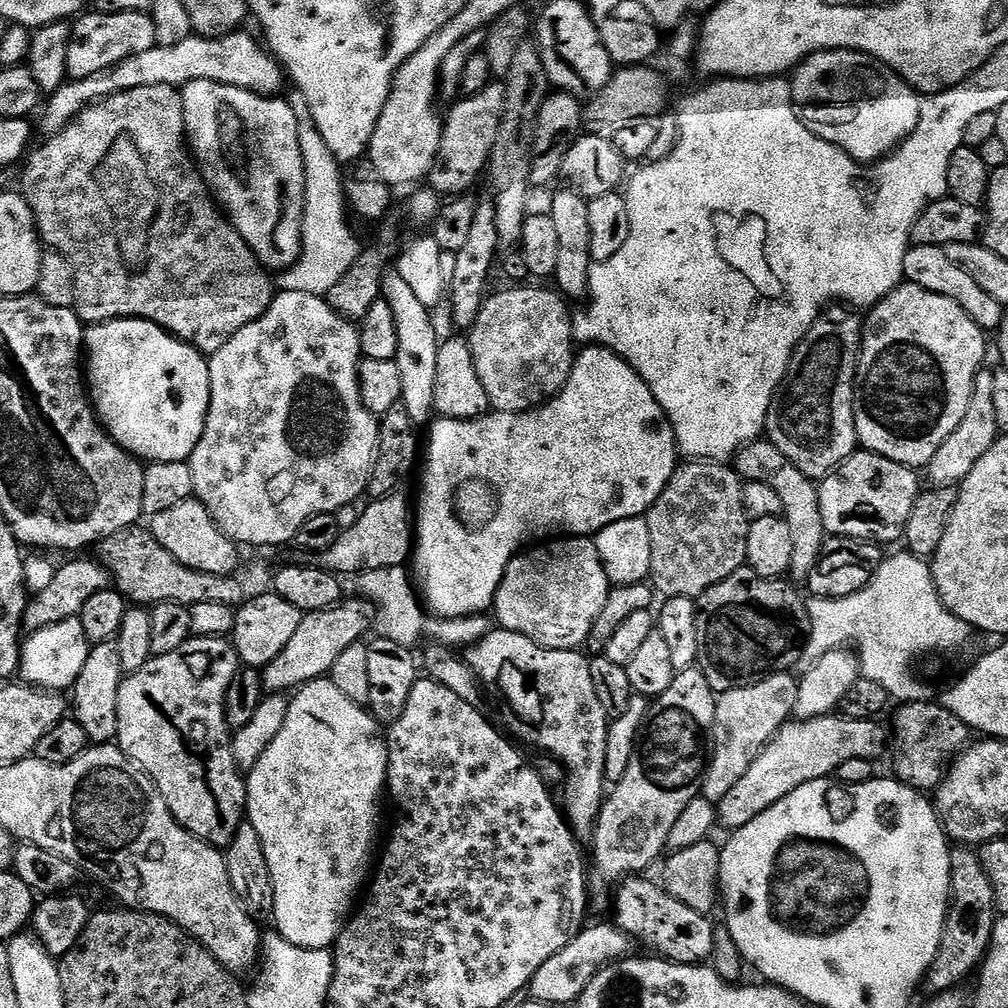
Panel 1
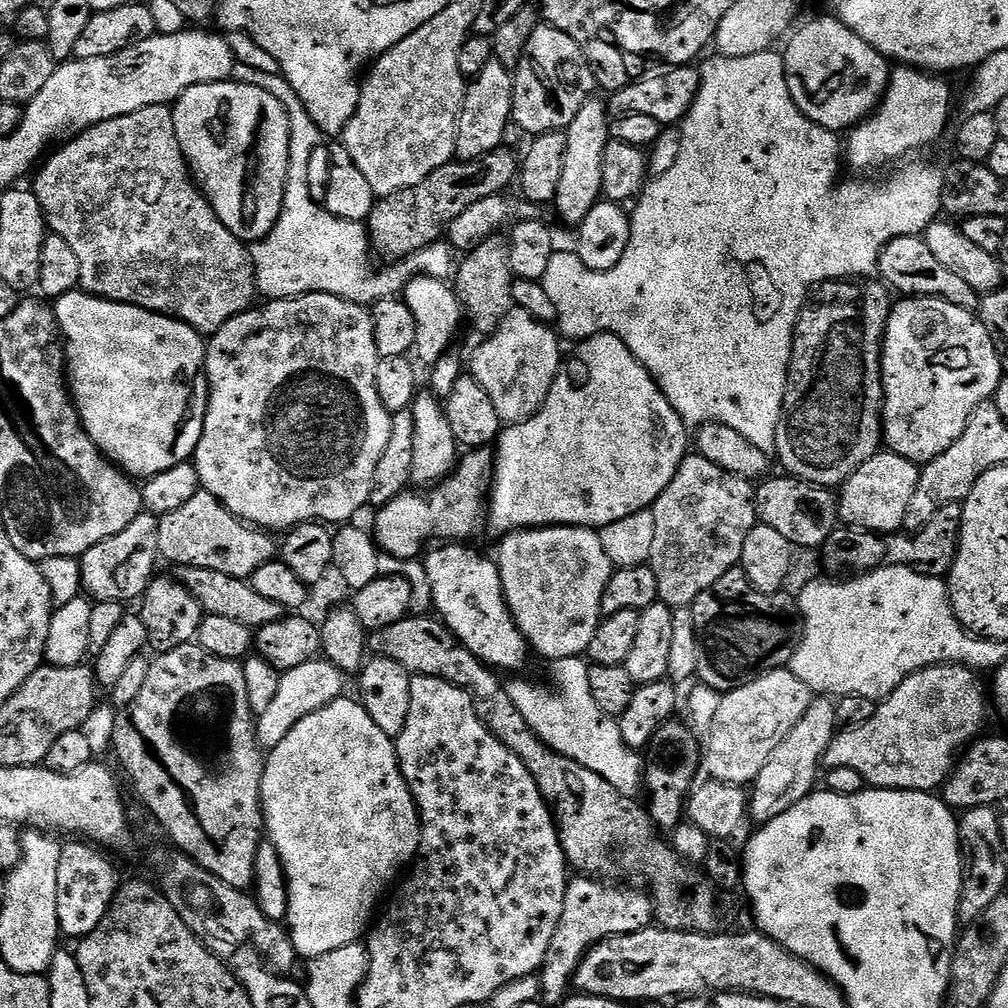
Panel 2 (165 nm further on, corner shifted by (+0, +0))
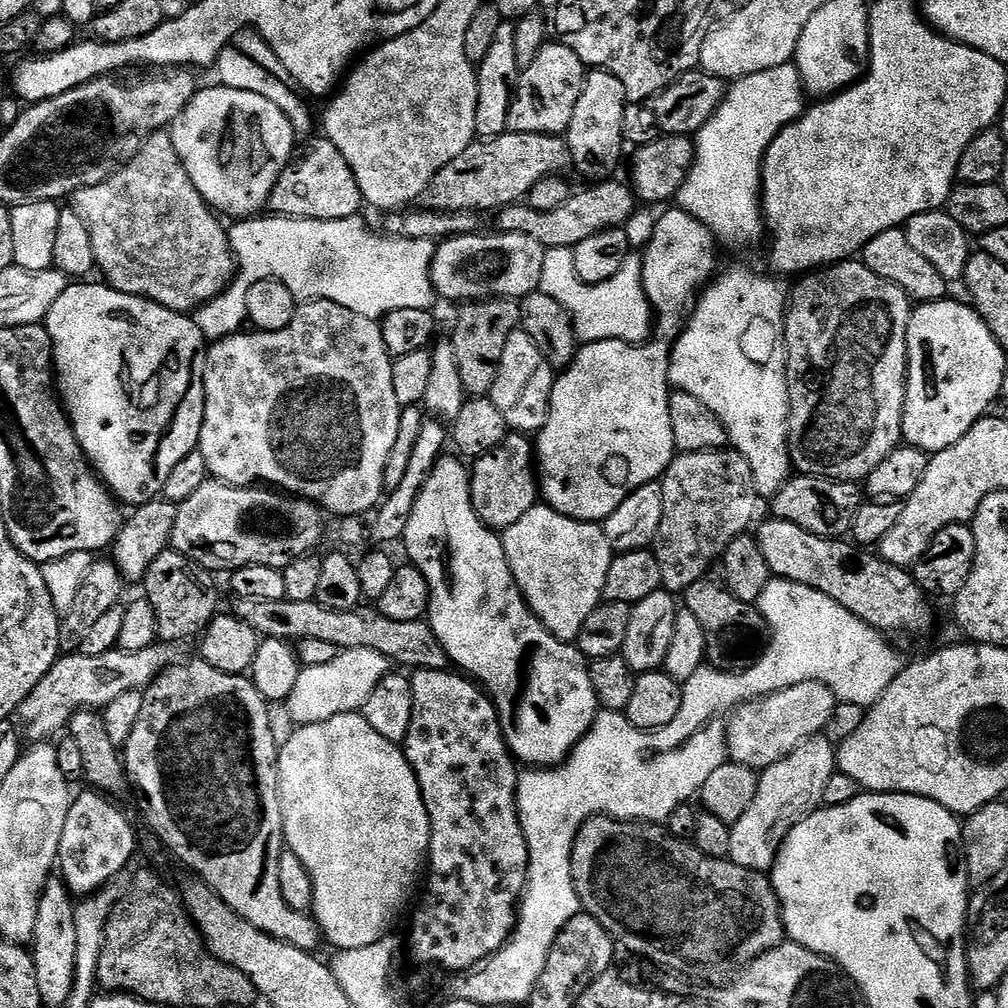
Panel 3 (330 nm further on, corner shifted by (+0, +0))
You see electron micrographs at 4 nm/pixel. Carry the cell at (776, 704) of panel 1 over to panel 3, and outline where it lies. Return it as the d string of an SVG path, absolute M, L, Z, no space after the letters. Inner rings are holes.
M798 682L798 686L741 704L726 721L728 760L757 770L774 766L802 742L821 735L837 703L835 694L822 682Z

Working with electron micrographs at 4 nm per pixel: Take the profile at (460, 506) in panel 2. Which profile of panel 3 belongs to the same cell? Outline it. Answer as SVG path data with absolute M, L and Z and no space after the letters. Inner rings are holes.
M509 435L500 447L487 452L485 456L475 457L470 475L474 510L490 529L503 530L514 526L514 522L518 522L526 510L537 507L538 464L534 459L533 441L527 435Z

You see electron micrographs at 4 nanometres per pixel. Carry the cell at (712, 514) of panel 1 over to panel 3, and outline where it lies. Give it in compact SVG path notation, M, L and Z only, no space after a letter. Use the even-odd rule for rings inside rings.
M717 450L714 452L682 452L676 455L670 462L670 466L662 479L659 481L662 490L662 526L658 526L658 534L656 535L656 543L654 551L658 558L658 566L662 569L662 588L663 591L673 594L683 594L690 586L694 586L694 582L698 582L704 576L709 575L713 571L712 563L719 561L723 557L725 550L730 546L730 542L734 542L734 538L745 535L753 527L754 521L757 519L756 507L762 503L762 497L754 486L754 474L750 470L750 462L746 462L746 458L740 452L735 450Z

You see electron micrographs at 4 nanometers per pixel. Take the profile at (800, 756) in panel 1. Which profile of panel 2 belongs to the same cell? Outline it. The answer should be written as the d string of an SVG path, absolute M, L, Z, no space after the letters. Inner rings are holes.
M935 664L932 668L923 668L920 672L910 674L910 678L906 678L906 682L902 682L902 686L898 686L898 690L894 690L890 695L876 705L876 713L874 718L870 718L870 722L866 722L857 728L845 728L837 731L835 738L830 742L830 746L826 750L822 764L825 769L841 768L842 766L850 766L850 770L858 770L858 774L862 774L865 785L874 788L901 788L902 790L910 790L911 792L931 792L943 789L945 782L948 781L948 775L952 773L956 765L958 757L963 753L964 749L977 739L985 731L984 719L988 716L988 708L990 712L990 696L986 691L986 684L979 680L977 673L970 668L964 668L961 664Z

